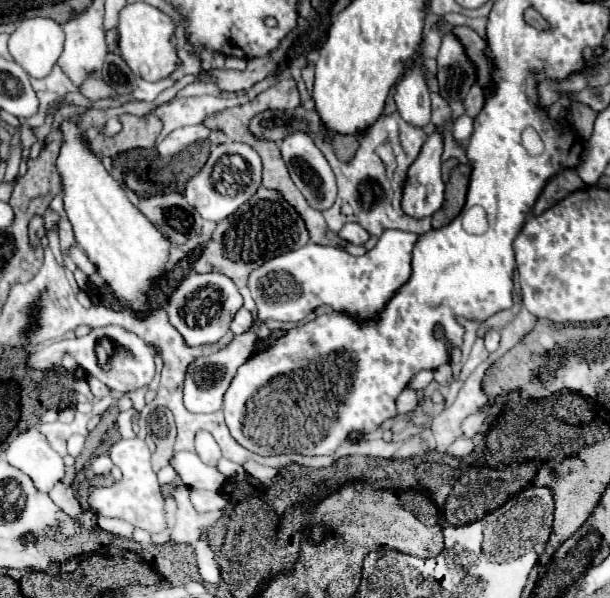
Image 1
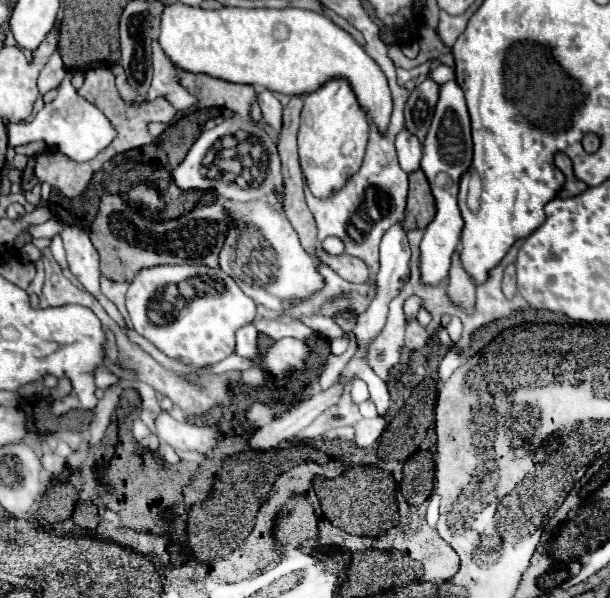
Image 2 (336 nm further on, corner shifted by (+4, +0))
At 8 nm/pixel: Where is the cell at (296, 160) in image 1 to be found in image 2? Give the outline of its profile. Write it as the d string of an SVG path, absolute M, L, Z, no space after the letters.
M259 90L257 92L257 102L261 106L261 112L263 112L263 120L279 132L281 128L281 114L283 114L283 108L279 104L279 100L275 98L275 94L271 90Z

